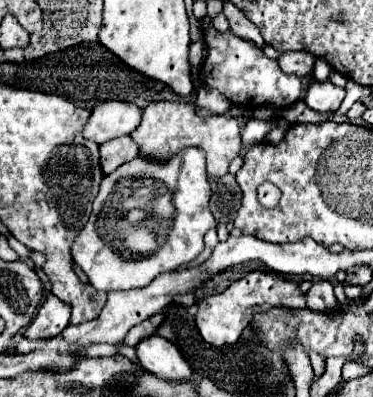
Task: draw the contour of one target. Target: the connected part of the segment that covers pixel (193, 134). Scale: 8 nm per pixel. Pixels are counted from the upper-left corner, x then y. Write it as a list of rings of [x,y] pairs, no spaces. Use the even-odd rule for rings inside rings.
[[[150,102],[142,110],[140,126],[130,134],[136,142],[142,158],[166,162],[172,156],[178,156],[182,150],[196,146],[206,152],[206,170],[210,176],[224,176],[228,164],[238,156],[242,146],[242,128],[232,116],[208,116],[200,118],[194,112],[194,106],[184,102]]]

